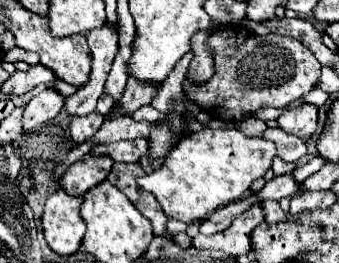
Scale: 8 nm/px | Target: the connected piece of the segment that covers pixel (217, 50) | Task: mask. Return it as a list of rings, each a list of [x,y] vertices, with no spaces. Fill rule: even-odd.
[[[233,25],[227,29],[215,29],[209,37],[209,45],[215,57],[213,79],[199,87],[185,85],[185,89],[189,97],[215,119],[241,121],[261,107],[285,109],[291,101],[309,93],[321,77],[321,63],[295,37],[275,33],[257,37],[245,27]]]

